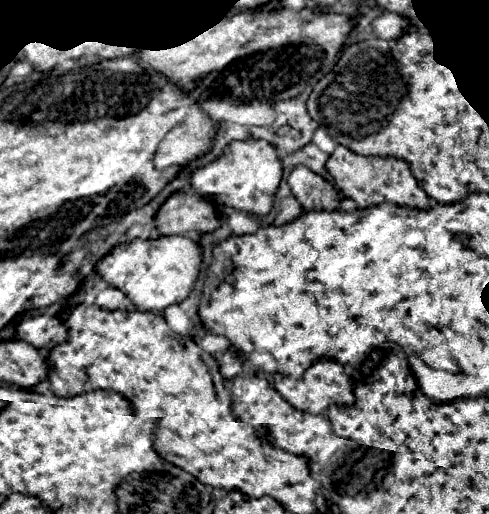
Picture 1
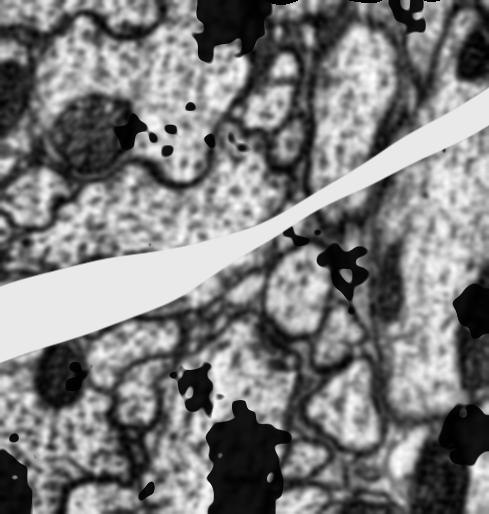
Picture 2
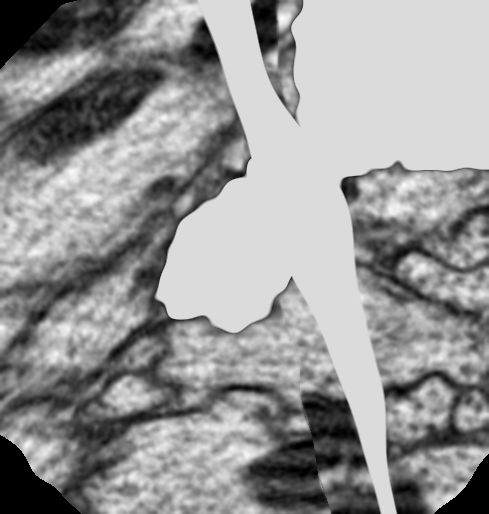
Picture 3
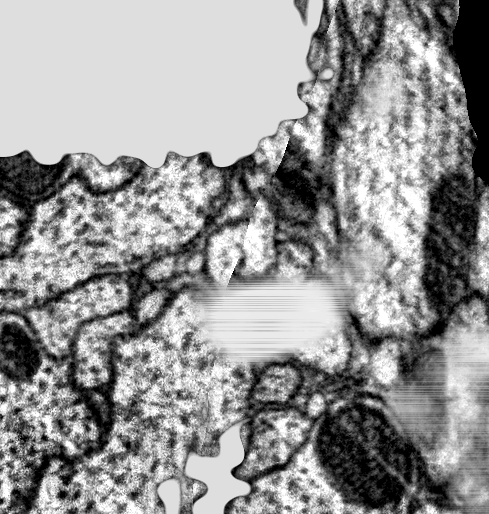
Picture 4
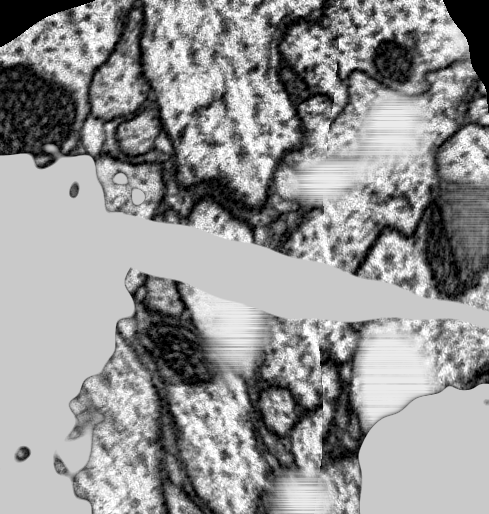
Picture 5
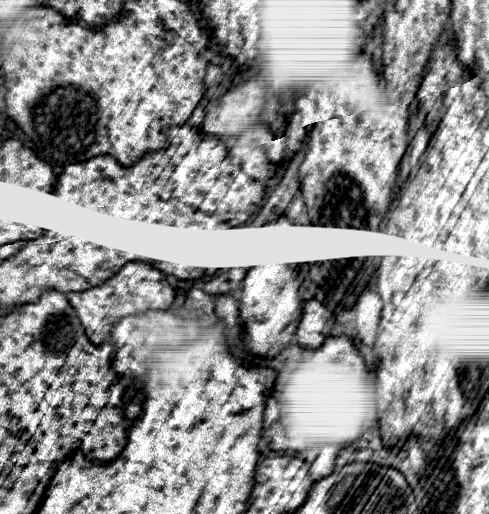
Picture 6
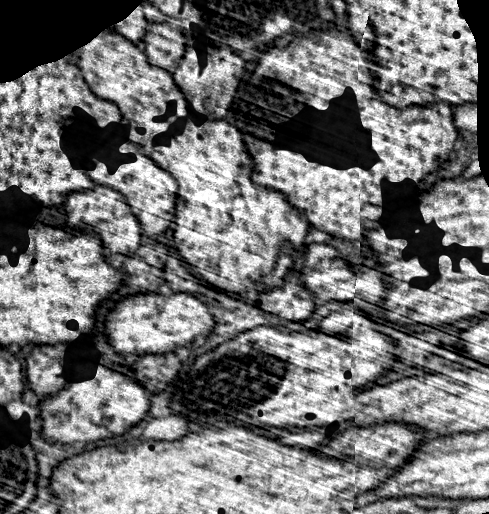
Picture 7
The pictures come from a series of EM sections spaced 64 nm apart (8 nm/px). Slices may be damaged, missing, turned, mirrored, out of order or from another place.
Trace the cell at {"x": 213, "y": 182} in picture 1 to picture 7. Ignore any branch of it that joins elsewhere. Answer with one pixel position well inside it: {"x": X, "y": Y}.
{"x": 97, "y": 404}

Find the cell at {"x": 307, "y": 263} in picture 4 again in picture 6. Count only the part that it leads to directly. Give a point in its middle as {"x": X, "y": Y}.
{"x": 315, "y": 329}

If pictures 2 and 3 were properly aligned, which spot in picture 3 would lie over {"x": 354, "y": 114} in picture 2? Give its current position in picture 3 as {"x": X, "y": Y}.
{"x": 79, "y": 332}

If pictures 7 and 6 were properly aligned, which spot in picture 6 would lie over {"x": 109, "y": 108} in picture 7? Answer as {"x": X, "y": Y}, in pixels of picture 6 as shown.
{"x": 43, "y": 301}

